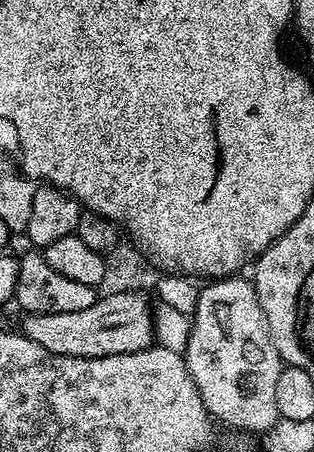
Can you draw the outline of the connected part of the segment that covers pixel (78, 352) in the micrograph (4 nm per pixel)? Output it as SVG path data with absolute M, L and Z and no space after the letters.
M123 291L122 294L101 295L92 306L73 313L25 313L21 335L38 343L44 350L63 357L109 357L112 354L136 353L155 341L155 328L149 296L145 291Z

